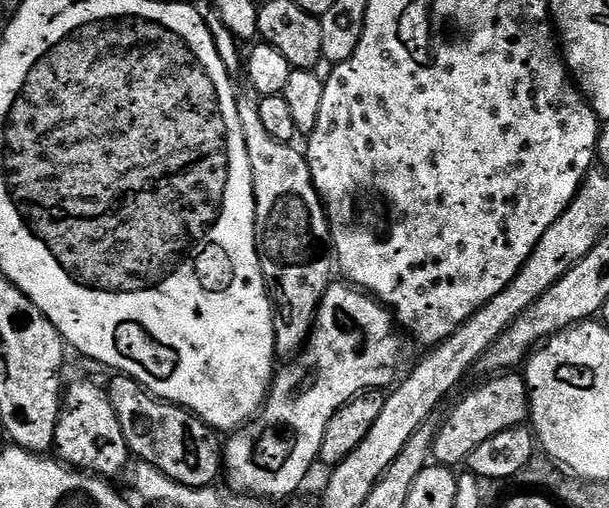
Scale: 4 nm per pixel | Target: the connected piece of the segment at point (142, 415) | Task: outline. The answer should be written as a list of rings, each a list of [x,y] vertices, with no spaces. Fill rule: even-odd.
[[[117,373],[112,377],[111,396],[117,403],[114,409],[130,452],[140,462],[155,465],[167,473],[171,481],[179,481],[179,485],[214,486],[218,482],[217,474],[223,471],[223,443],[217,440],[220,439],[218,432],[184,408],[172,408],[164,399],[146,393],[129,376]],[[170,412],[173,413],[172,423],[167,416]]]

